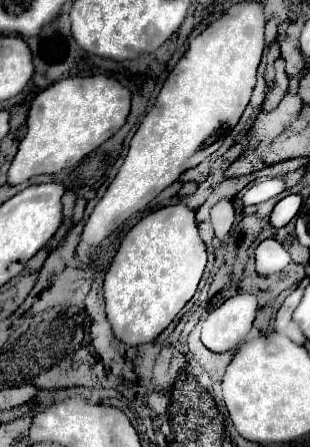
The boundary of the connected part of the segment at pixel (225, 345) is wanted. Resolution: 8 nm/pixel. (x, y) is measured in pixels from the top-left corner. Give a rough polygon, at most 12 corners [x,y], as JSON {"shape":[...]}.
{"shape":[[235,294],[207,316],[201,342],[235,350],[249,334],[257,298]]}

